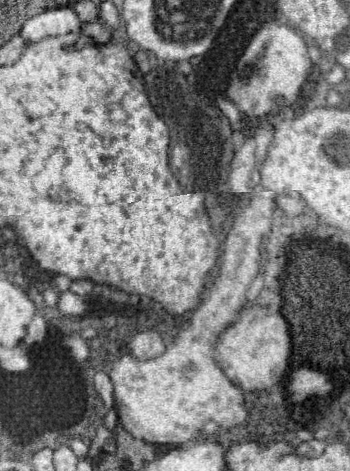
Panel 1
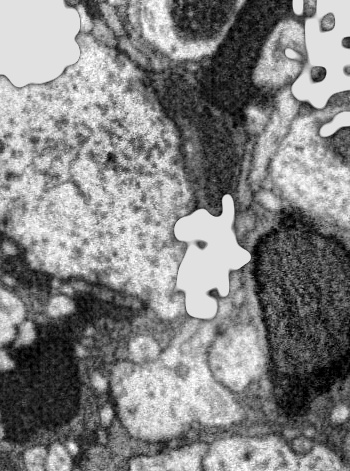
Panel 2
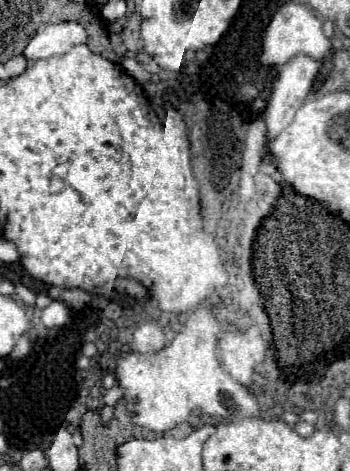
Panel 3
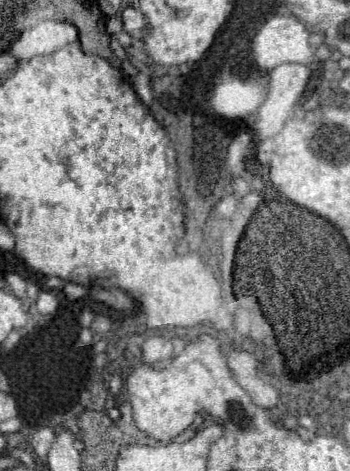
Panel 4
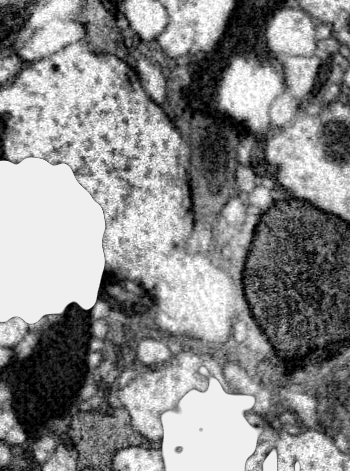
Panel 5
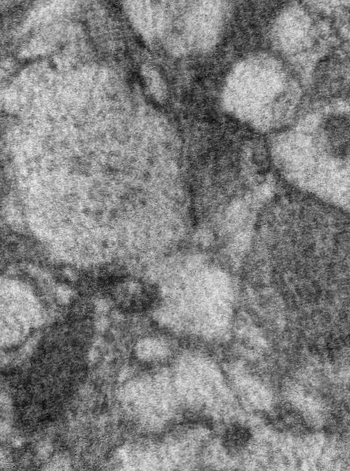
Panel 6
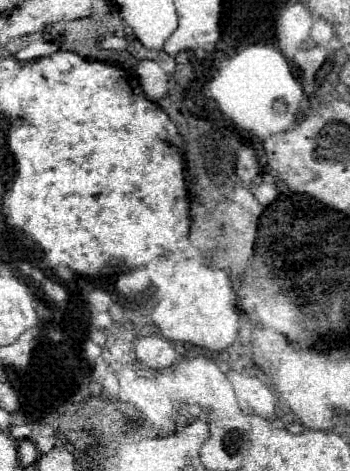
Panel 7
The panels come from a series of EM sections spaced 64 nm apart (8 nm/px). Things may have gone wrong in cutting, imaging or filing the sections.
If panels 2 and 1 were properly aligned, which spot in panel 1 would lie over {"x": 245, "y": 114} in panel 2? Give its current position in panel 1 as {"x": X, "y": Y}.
{"x": 231, "y": 114}

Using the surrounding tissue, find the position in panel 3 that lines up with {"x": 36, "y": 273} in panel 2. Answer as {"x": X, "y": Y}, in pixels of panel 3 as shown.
{"x": 32, "y": 284}

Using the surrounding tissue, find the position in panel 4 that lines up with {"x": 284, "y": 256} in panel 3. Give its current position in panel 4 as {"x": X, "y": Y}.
{"x": 269, "y": 268}

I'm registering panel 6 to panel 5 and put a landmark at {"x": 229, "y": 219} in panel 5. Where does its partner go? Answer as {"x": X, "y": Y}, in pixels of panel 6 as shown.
{"x": 231, "y": 216}

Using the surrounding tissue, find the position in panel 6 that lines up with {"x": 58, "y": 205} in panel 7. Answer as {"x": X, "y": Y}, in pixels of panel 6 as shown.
{"x": 56, "y": 204}

